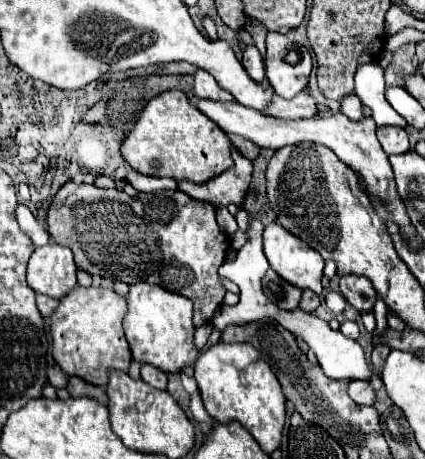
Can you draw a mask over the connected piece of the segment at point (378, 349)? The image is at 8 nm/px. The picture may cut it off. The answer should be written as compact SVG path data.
M383 343L375 345L371 356L371 364L375 371L379 371L379 368L383 367L390 351L391 349L389 348L389 345L383 345Z

